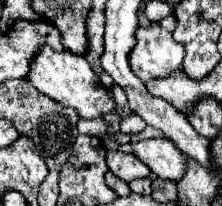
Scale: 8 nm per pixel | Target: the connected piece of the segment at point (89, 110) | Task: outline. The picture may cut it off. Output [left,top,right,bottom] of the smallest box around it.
[27,45,115,119]

